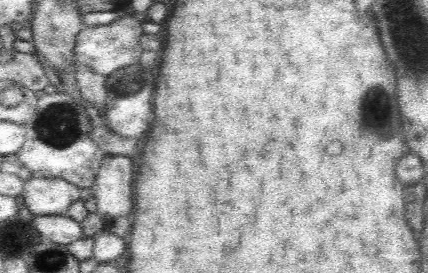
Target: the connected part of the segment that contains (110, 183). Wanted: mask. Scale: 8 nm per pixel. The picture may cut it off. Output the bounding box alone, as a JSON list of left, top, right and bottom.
[91,155,136,220]

